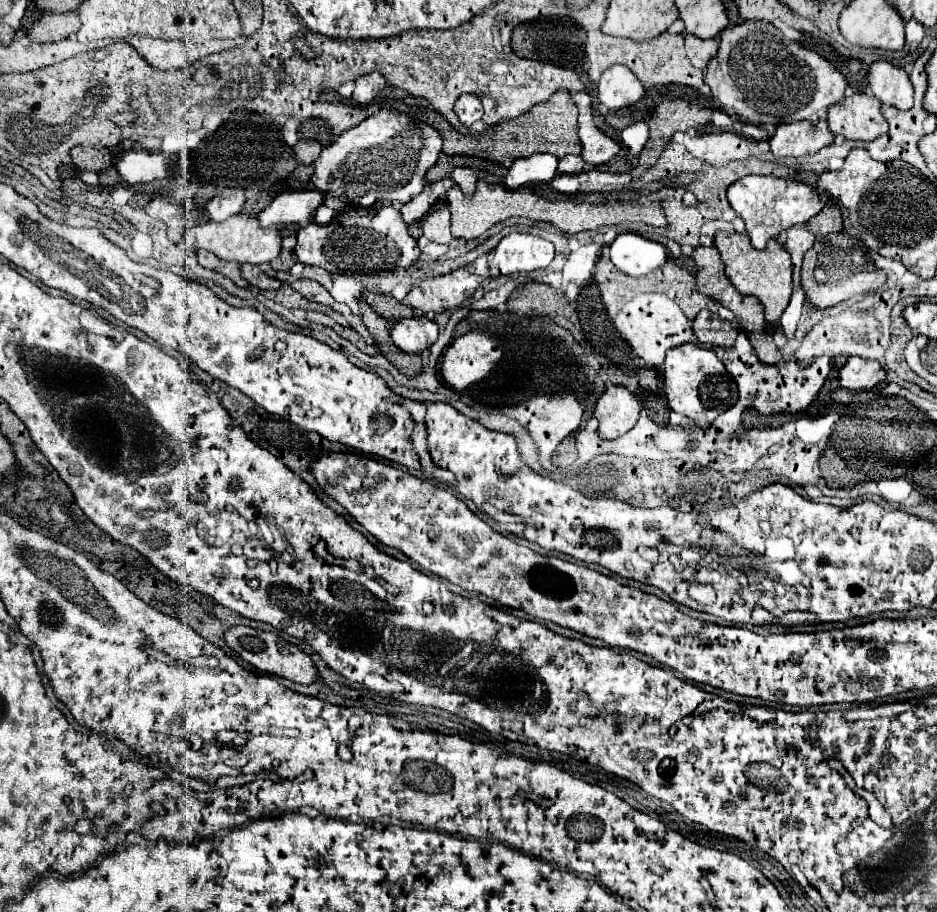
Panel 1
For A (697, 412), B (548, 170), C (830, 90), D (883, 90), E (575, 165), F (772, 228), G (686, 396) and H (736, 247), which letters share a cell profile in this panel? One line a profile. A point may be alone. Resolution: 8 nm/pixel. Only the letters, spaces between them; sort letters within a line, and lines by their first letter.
A G
B
C
D
E
F
H

